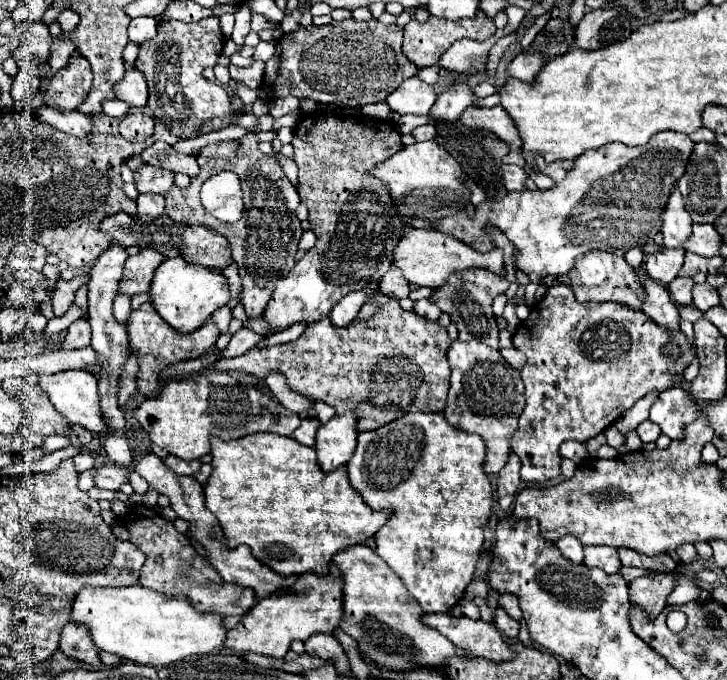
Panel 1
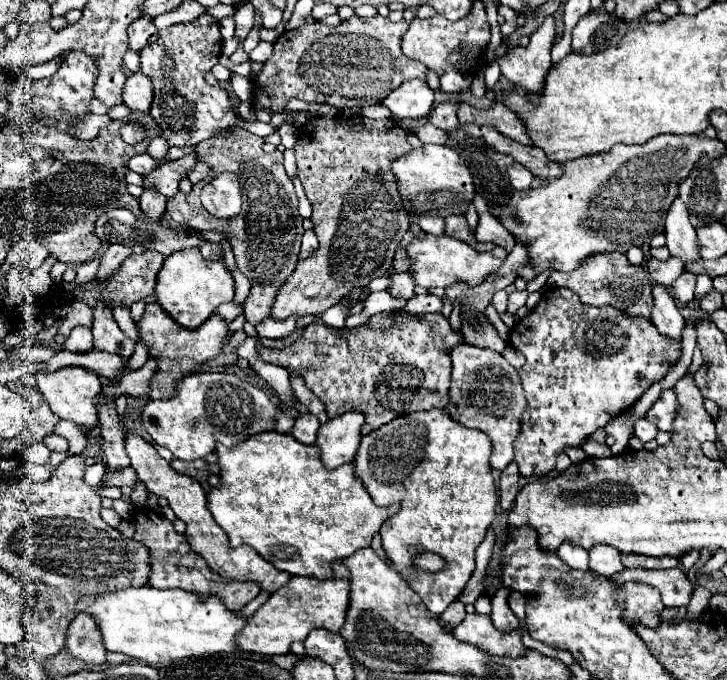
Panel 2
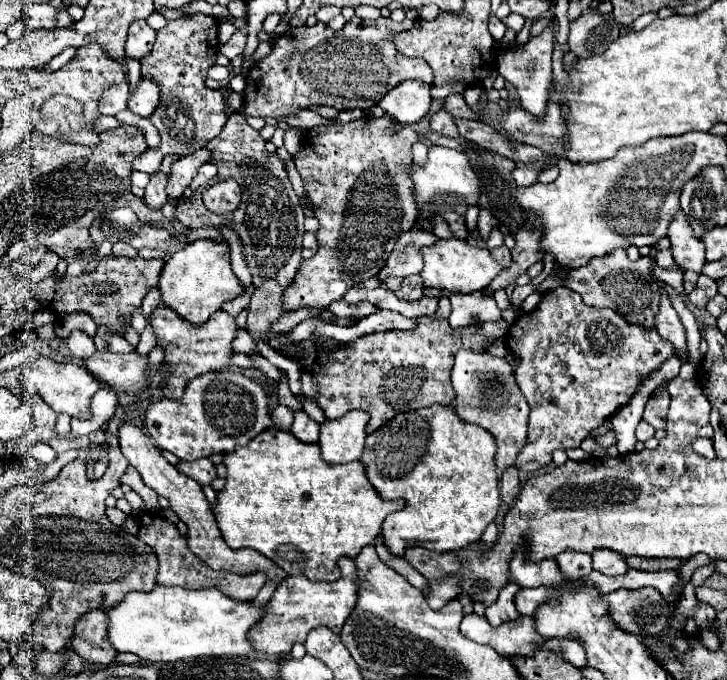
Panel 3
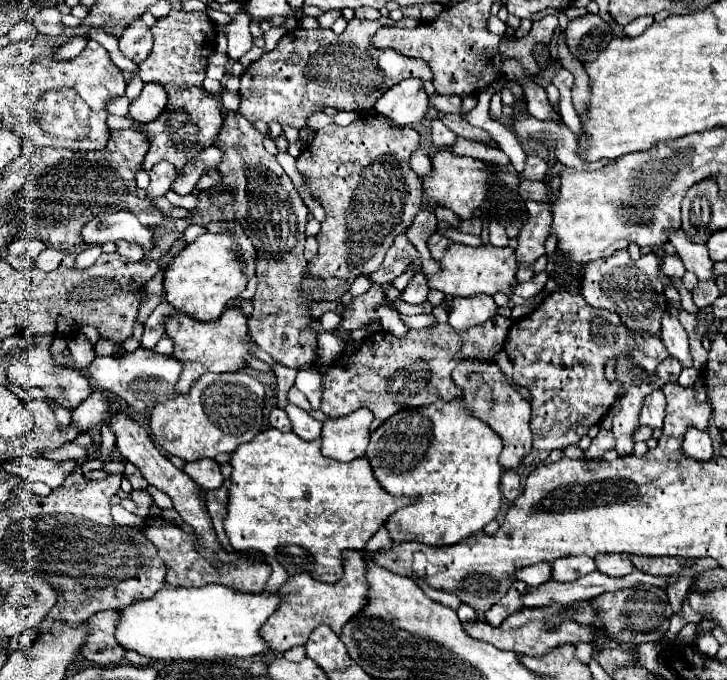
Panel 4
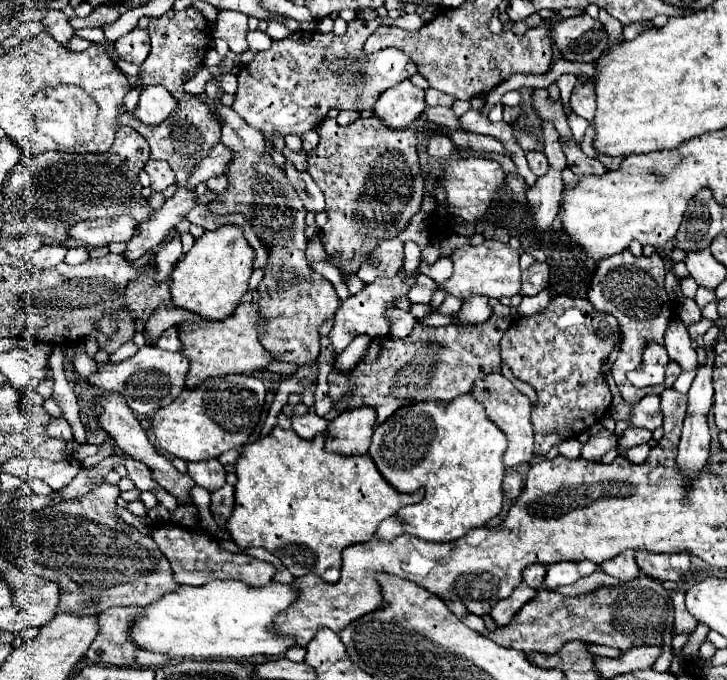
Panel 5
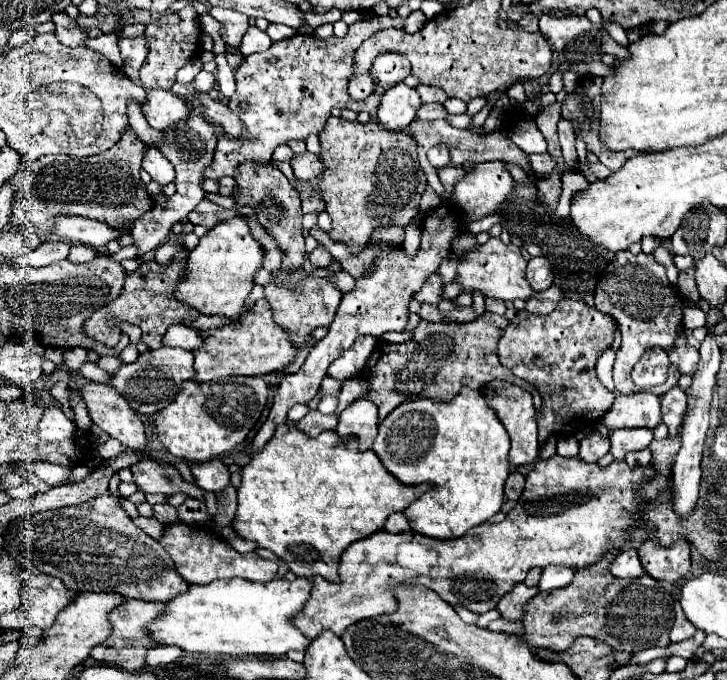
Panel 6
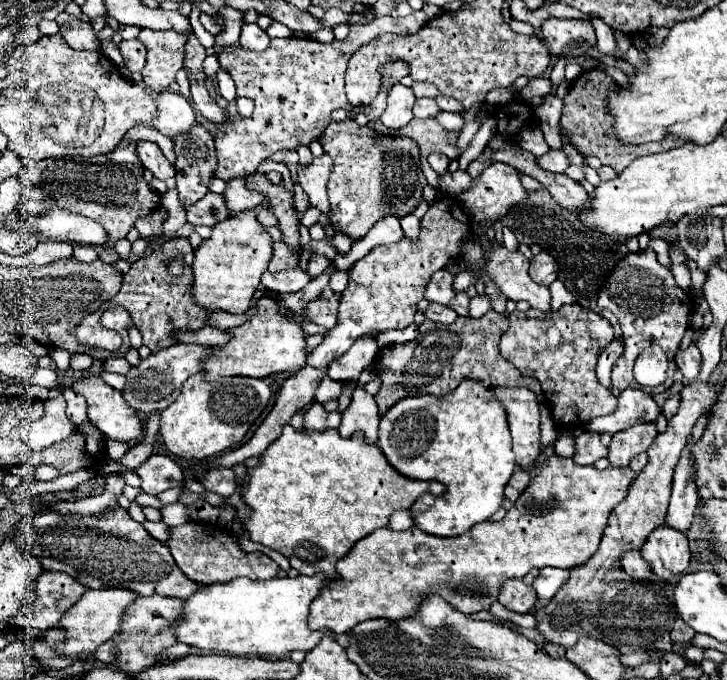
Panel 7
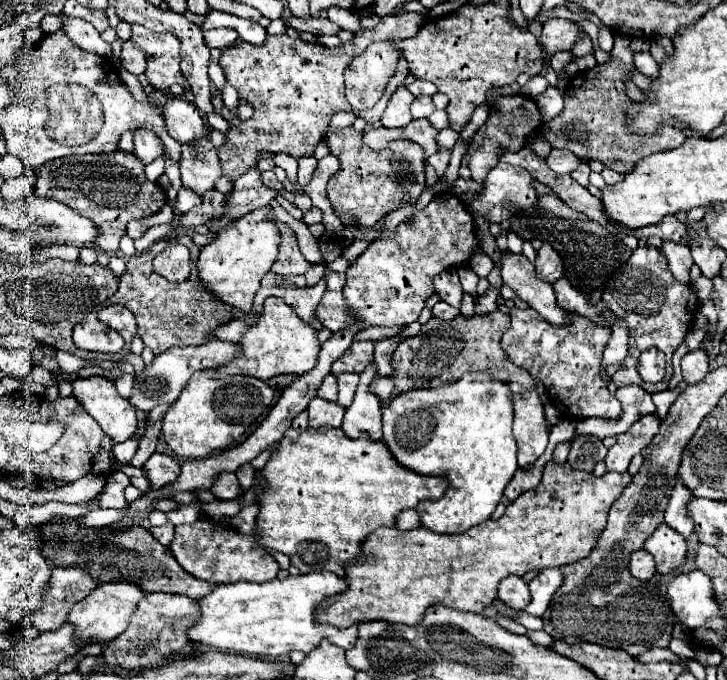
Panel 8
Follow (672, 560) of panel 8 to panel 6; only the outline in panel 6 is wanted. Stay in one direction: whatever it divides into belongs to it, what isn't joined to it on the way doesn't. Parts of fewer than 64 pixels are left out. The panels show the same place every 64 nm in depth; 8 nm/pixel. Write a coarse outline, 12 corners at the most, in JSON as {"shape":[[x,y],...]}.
{"shape":[[648,540],[638,548],[646,574],[676,582],[690,570],[690,546]]}

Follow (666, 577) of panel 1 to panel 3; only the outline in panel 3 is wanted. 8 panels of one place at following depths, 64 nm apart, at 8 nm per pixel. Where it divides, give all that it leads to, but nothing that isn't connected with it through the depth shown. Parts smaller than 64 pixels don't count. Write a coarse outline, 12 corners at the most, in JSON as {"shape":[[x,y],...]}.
{"shape":[[654,588],[610,594],[614,622],[636,636],[660,634],[668,606]]}

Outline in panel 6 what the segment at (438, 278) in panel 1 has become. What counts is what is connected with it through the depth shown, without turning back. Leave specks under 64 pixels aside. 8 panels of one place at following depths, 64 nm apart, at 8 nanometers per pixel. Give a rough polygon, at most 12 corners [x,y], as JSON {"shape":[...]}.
{"shape":[[500,238],[466,250],[460,292],[528,300],[520,248]]}

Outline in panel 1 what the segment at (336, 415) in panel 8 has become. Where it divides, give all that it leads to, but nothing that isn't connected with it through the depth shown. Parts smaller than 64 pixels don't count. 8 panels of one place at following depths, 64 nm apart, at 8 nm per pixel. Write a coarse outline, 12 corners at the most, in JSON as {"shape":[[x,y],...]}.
{"shape":[[304,418],[294,430],[294,440],[314,446],[314,436],[320,422]]}

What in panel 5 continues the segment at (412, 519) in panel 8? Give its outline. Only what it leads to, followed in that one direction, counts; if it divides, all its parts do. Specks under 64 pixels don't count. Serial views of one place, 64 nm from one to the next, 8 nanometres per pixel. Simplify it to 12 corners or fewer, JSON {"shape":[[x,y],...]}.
{"shape":[[398,516],[378,526],[374,538],[390,540],[404,532]]}

